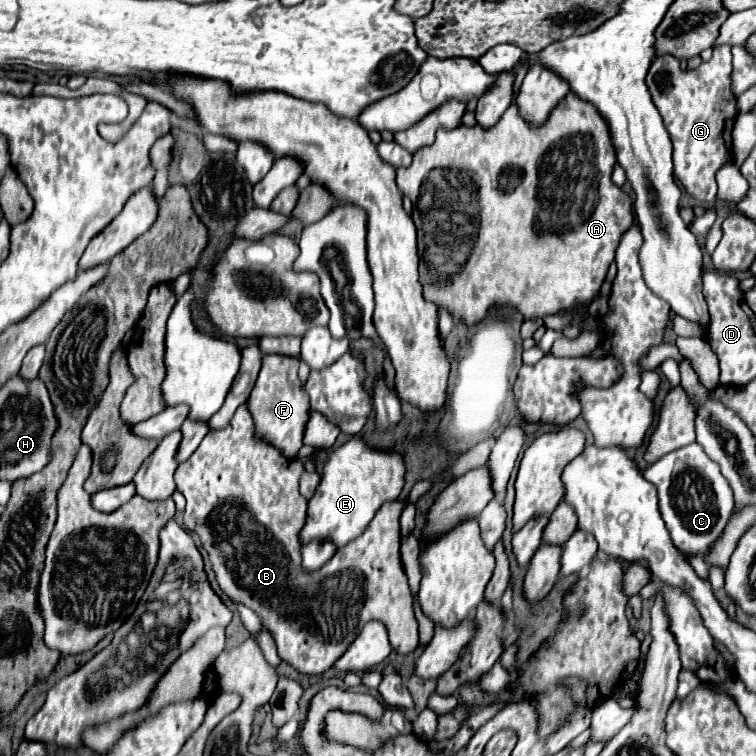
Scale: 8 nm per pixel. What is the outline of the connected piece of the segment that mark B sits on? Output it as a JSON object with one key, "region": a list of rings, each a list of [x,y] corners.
{"region":[[[247,404],[237,408],[227,428],[209,430],[191,458],[179,464],[175,482],[177,490],[187,498],[185,526],[199,534],[203,548],[209,552],[221,590],[235,604],[245,604],[257,612],[263,628],[269,628],[273,640],[277,638],[279,658],[309,676],[329,670],[345,654],[349,644],[357,638],[357,632],[361,632],[369,620],[379,620],[387,626],[395,652],[415,652],[419,644],[419,632],[413,614],[413,596],[399,554],[399,516],[408,502],[416,503],[431,488],[431,482],[417,482],[406,500],[385,502],[359,538],[337,548],[333,558],[317,572],[305,572],[299,564],[299,532],[307,520],[307,500],[299,494],[301,472],[305,472],[301,460],[289,460],[279,450],[255,442],[253,420]]]}

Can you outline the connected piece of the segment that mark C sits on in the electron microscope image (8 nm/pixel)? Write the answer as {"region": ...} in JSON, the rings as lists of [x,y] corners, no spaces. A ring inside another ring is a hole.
{"region":[[[689,444],[665,454],[640,472],[659,492],[661,518],[667,524],[675,548],[685,554],[709,554],[733,512],[733,492],[719,472],[719,464],[715,464],[699,444]]]}

